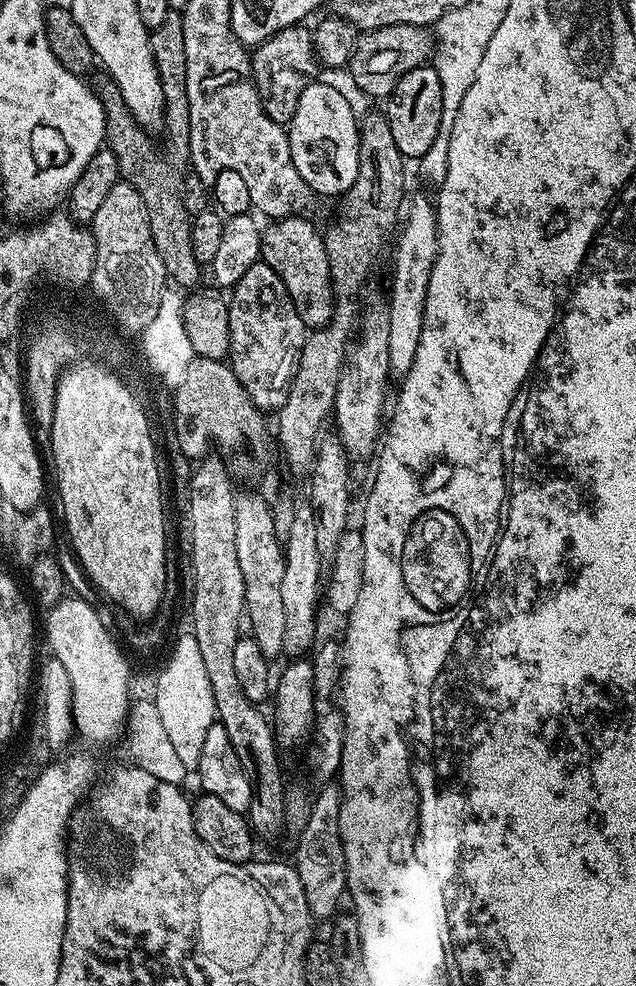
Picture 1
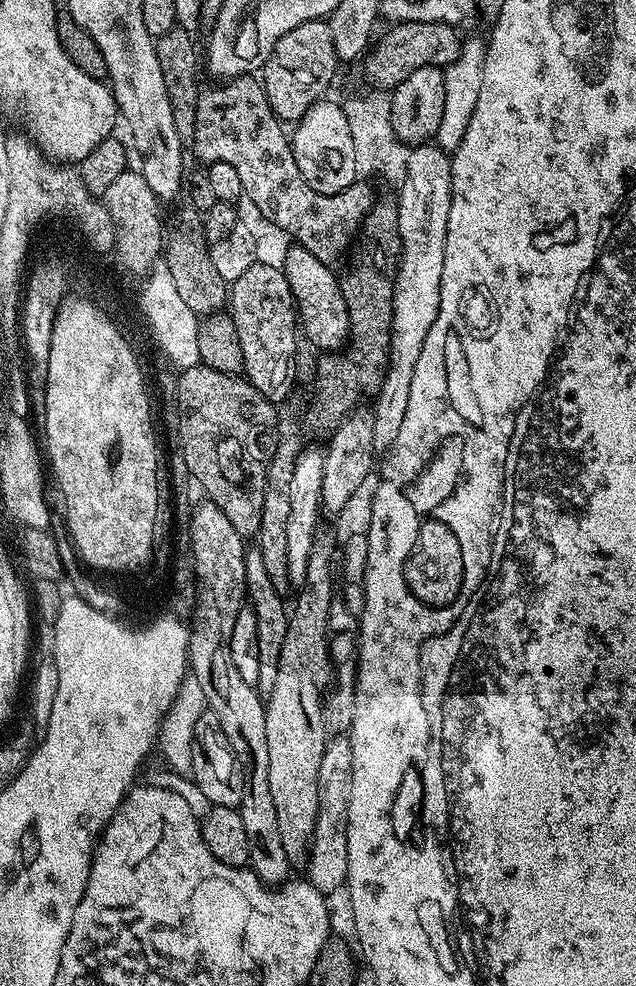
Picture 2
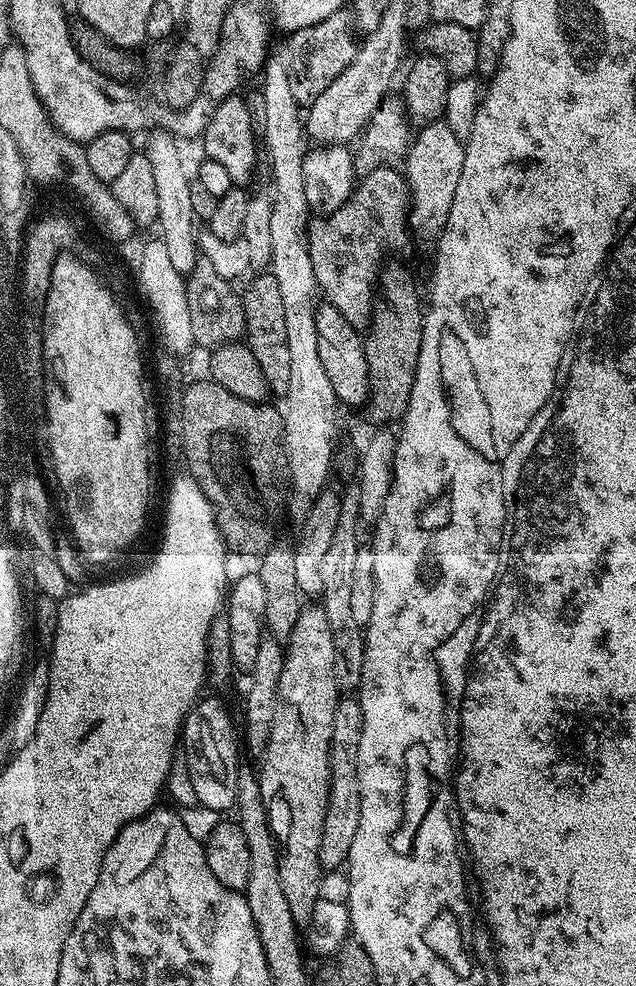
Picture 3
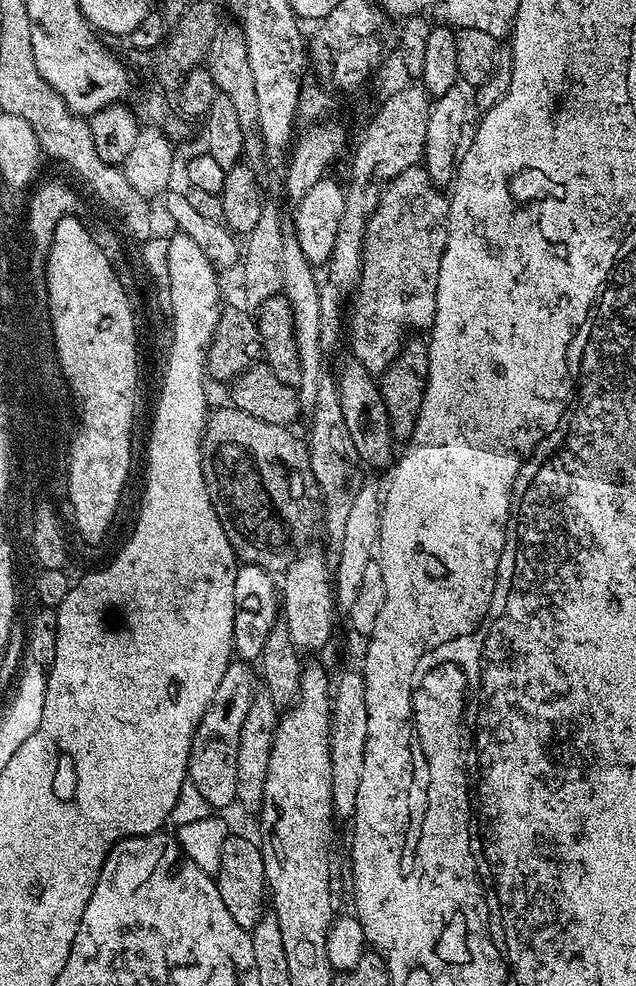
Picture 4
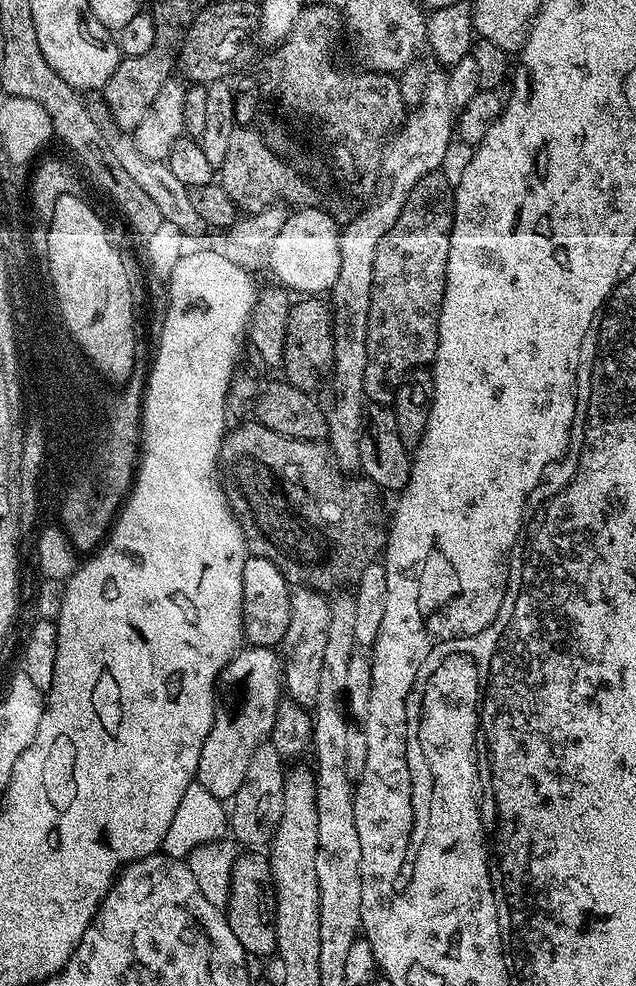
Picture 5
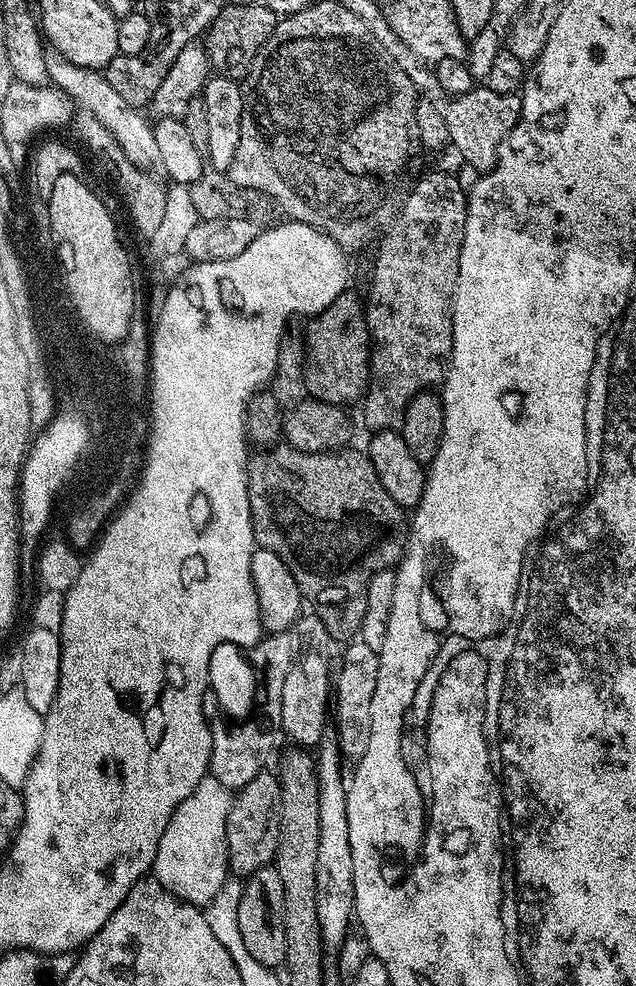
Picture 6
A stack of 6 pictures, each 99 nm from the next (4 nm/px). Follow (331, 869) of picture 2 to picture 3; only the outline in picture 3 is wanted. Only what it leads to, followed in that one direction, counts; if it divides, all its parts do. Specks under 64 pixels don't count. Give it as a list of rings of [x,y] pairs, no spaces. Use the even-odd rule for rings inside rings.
[[[352,694],[341,695],[334,710],[334,734],[330,734],[330,798],[326,823],[322,825],[322,846],[318,848],[321,869],[343,869],[348,862],[350,845],[362,818],[362,798],[358,782],[358,742],[362,742],[362,706]]]

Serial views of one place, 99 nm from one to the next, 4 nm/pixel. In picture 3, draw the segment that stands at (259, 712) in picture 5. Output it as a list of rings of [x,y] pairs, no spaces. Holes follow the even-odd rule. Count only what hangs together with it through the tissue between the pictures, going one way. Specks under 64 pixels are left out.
[[[205,695],[188,711],[182,729],[182,758],[190,770],[197,805],[224,814],[236,803],[236,777],[240,764],[242,744],[238,739],[238,724],[216,696]]]

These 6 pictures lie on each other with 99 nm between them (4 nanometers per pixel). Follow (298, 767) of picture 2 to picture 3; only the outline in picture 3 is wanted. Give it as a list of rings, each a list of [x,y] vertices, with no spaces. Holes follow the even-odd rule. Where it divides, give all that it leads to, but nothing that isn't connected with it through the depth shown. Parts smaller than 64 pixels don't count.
[[[312,602],[309,606],[301,607],[298,620],[294,622],[294,630],[286,641],[284,653],[284,665],[282,666],[282,678],[278,678],[278,694],[276,695],[276,709],[274,710],[274,726],[270,726],[270,738],[259,761],[258,779],[260,781],[260,793],[264,809],[268,815],[268,825],[272,836],[276,839],[276,853],[278,854],[278,882],[282,882],[282,894],[286,894],[286,902],[290,904],[290,914],[296,920],[297,925],[304,926],[312,919],[312,911],[316,901],[321,899],[320,875],[322,869],[318,858],[318,848],[322,846],[322,825],[326,823],[326,806],[330,798],[330,734],[334,734],[334,710],[336,703],[340,700],[342,689],[336,679],[336,659],[334,658],[334,642],[330,639],[330,622],[326,622],[326,614],[319,603]]]

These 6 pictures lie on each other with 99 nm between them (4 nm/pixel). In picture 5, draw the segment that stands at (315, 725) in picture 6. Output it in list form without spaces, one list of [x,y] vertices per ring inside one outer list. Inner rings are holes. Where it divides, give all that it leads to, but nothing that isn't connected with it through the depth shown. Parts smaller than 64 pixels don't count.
[[[307,586],[297,587],[290,598],[290,626],[286,626],[286,638],[282,645],[284,666],[282,686],[286,691],[287,699],[306,709],[311,709],[316,703],[320,675],[322,675],[322,658],[326,651],[326,633],[329,630],[329,597]]]

